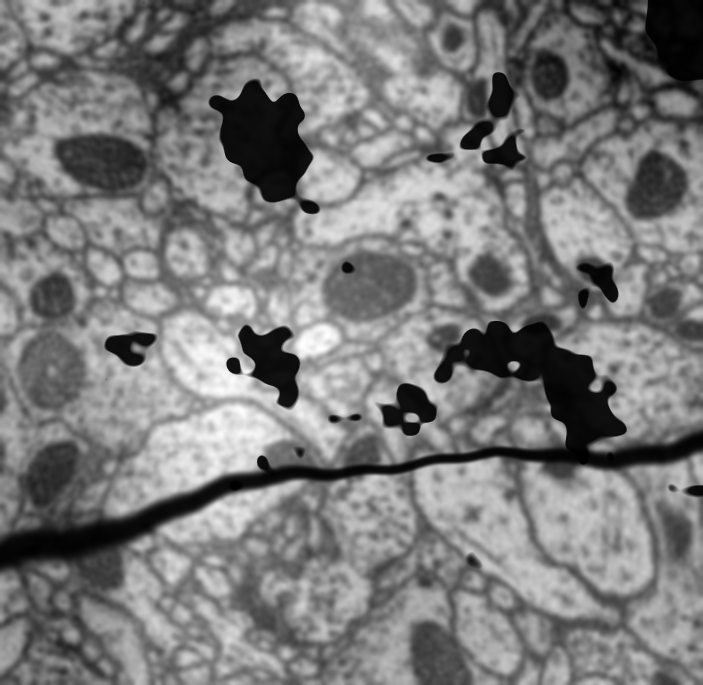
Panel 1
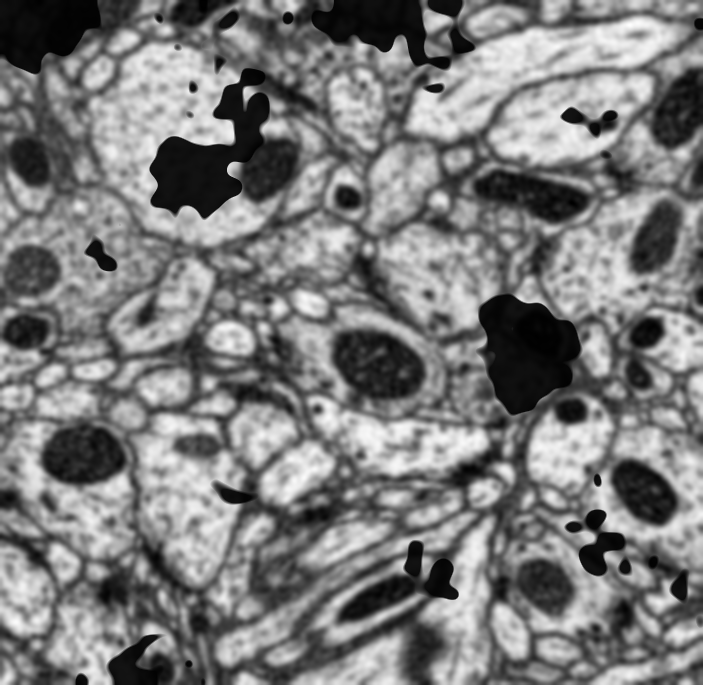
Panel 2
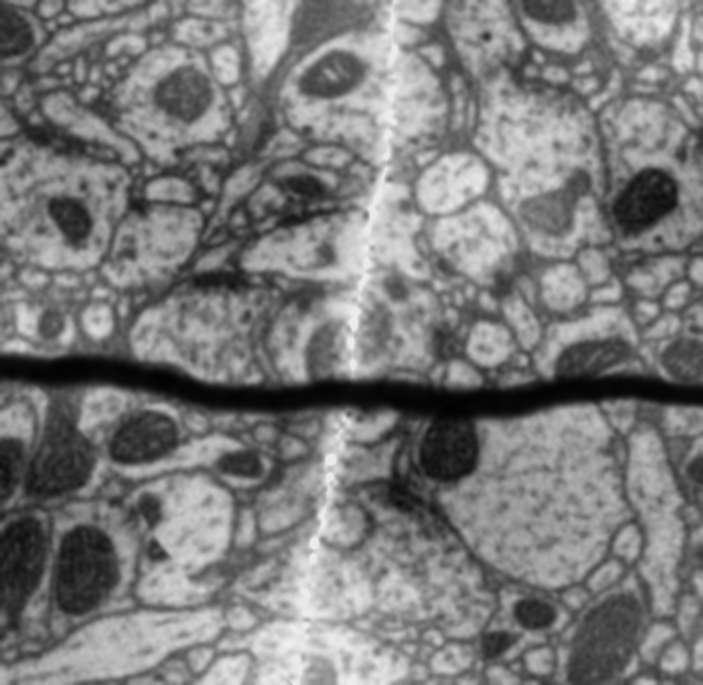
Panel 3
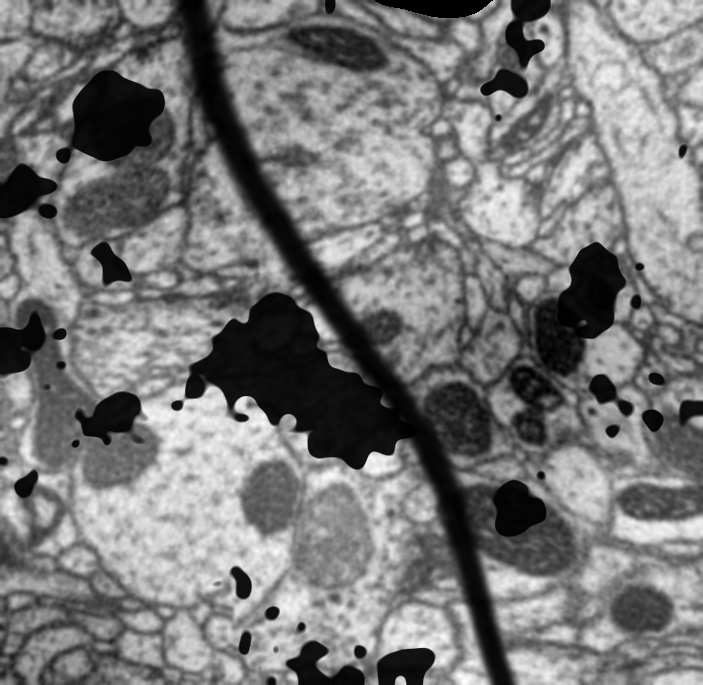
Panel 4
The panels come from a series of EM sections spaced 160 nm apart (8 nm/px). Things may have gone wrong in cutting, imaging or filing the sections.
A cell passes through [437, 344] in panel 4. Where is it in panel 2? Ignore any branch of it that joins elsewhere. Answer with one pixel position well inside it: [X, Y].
[376, 365]

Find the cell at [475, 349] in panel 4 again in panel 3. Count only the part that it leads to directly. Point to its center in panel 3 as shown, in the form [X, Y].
[214, 326]

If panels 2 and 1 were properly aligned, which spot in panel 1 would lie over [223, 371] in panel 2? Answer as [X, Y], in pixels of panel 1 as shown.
[235, 267]

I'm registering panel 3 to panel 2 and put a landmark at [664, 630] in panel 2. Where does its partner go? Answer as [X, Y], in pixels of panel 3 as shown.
[66, 80]

